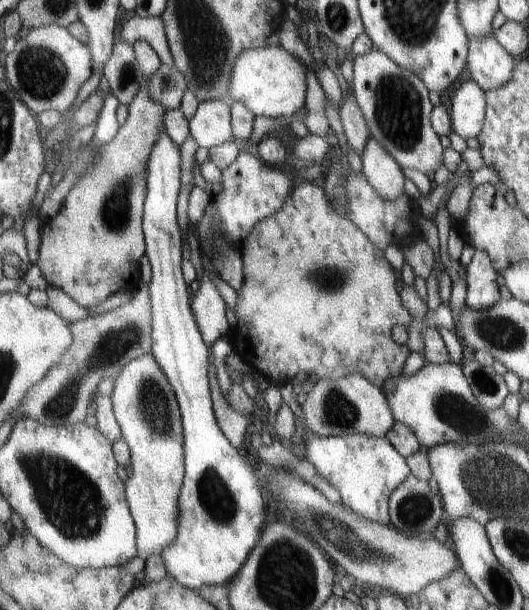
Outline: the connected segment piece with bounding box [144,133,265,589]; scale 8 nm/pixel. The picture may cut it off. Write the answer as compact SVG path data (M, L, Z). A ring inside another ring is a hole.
M165 133L150 154L147 173L148 193L144 206L144 233L146 254L152 266L150 293L154 312L152 353L167 375L176 392L184 418L184 446L186 449L186 478L179 499L178 537L163 552L163 562L168 576L175 577L183 586L198 589L205 585L227 585L237 577L254 548L262 540L265 528L265 500L251 464L237 452L232 442L223 434L214 413L214 399L210 387L210 347L203 338L194 310L193 290L184 277L183 239L177 220L177 200L181 190L181 150Z

